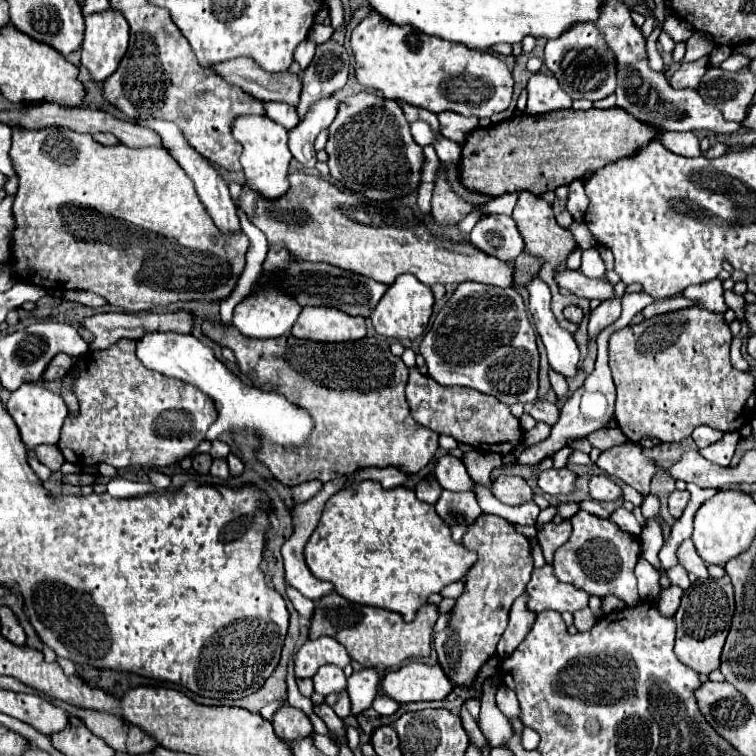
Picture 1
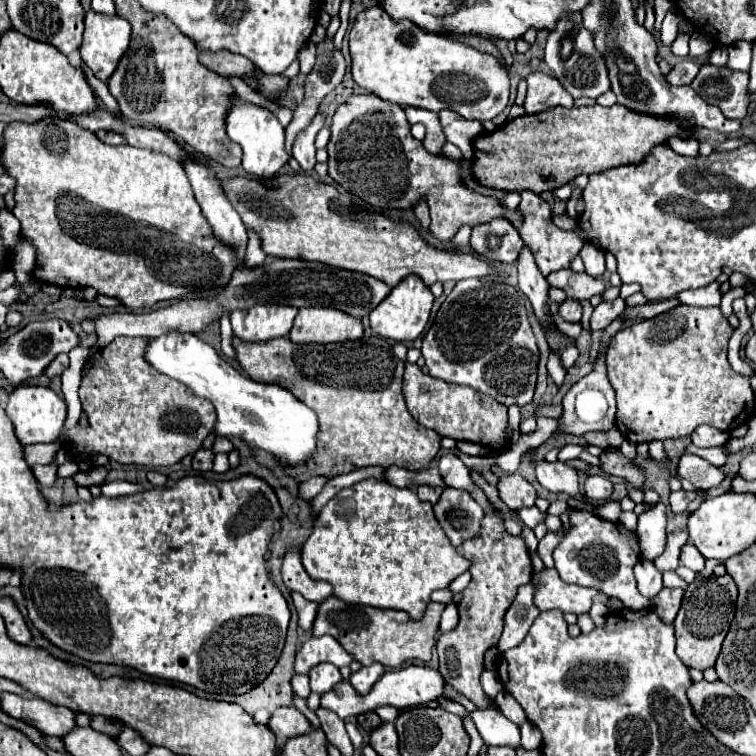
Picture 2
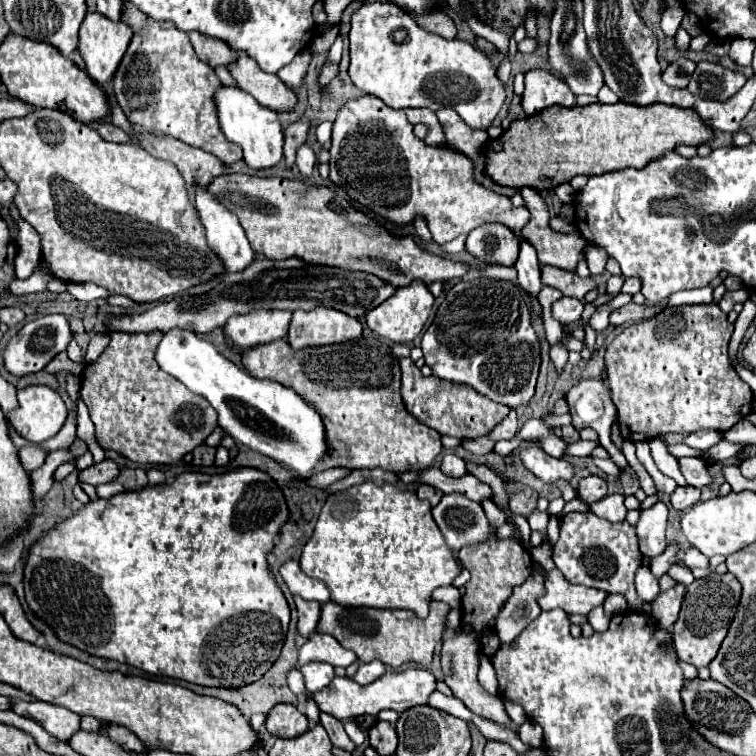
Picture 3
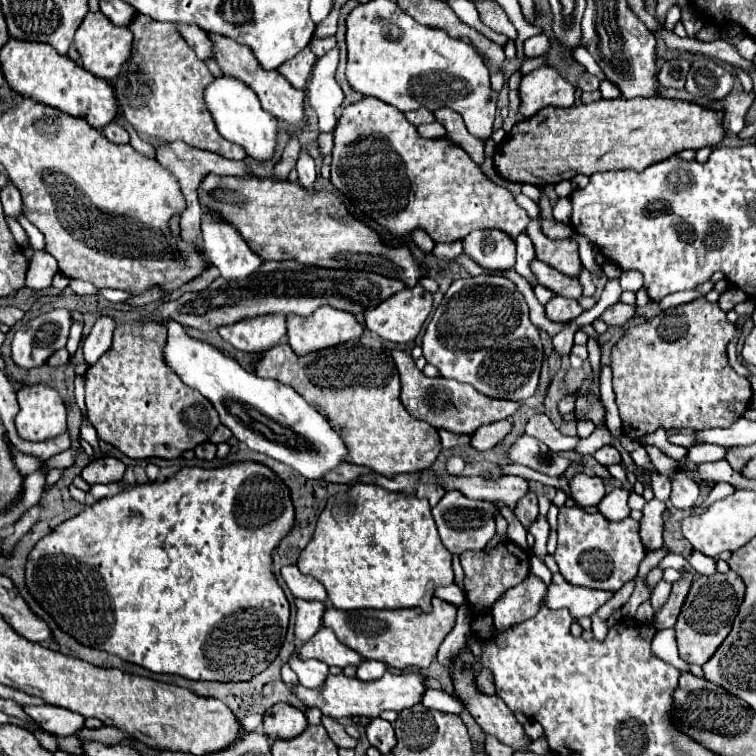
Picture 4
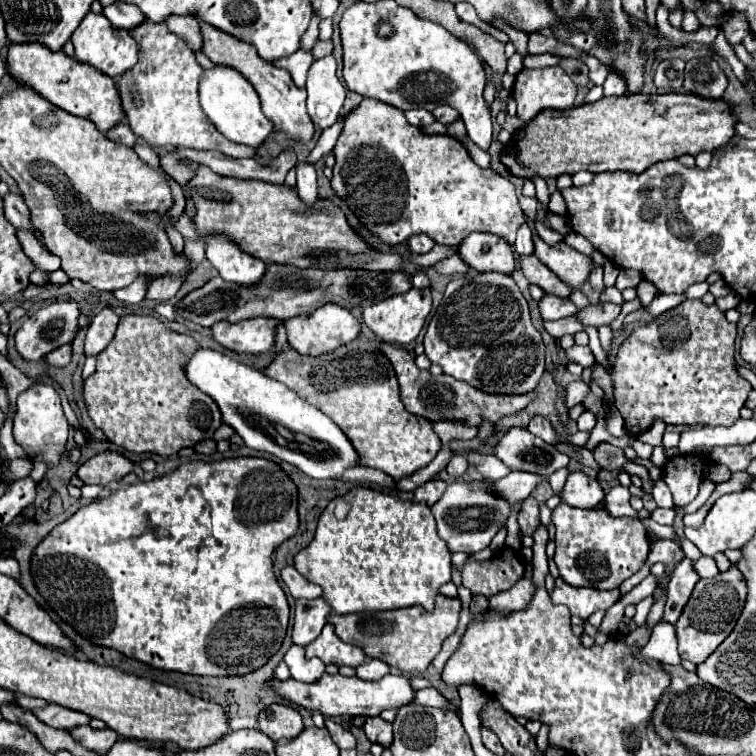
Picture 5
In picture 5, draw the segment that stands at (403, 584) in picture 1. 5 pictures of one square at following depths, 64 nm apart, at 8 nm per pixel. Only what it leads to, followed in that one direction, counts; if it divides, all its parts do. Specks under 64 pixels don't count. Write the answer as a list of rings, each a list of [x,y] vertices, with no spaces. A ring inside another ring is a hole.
[[[356,486],[344,500],[340,496],[326,506],[314,540],[296,554],[294,566],[304,578],[322,586],[324,600],[338,614],[416,604],[430,612],[438,588],[452,580],[450,552],[436,534],[430,508],[368,486]]]

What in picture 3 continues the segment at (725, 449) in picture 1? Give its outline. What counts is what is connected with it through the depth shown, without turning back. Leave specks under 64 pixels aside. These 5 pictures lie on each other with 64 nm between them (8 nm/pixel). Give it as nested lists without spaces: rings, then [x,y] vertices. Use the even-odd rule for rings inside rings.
[[[678,444],[678,446],[668,446],[670,454],[676,456],[676,458],[682,458],[682,456],[706,456],[704,450],[696,450],[696,448],[690,448],[686,444]]]

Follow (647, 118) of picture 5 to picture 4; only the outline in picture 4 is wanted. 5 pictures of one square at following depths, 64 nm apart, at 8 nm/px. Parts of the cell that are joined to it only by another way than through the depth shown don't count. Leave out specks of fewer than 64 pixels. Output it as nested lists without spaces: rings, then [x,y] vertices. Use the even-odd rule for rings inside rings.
[[[652,98],[652,100],[598,100],[592,104],[580,104],[570,108],[548,106],[536,116],[526,118],[506,134],[504,142],[494,150],[494,170],[510,182],[534,184],[538,188],[546,184],[558,184],[562,180],[572,180],[576,174],[592,176],[596,172],[608,170],[644,170],[654,162],[666,160],[682,150],[700,150],[704,146],[716,146],[724,138],[724,128],[720,128],[720,112],[712,112],[692,102],[672,100],[672,98]]]

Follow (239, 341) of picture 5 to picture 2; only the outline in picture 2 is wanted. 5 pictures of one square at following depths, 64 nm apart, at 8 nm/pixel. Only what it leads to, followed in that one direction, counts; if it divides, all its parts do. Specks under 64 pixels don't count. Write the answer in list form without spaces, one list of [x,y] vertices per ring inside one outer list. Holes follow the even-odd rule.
[[[258,304],[232,312],[232,330],[244,342],[266,342],[288,336],[298,310],[286,304]]]

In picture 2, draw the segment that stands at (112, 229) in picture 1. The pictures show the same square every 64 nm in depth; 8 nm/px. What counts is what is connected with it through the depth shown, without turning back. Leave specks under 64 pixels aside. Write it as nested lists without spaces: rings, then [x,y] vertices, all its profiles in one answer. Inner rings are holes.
[[[40,120],[40,124],[8,124],[4,132],[4,148],[2,148],[2,164],[6,172],[16,178],[16,206],[14,216],[20,220],[22,230],[20,236],[30,242],[36,250],[36,268],[32,272],[32,280],[42,284],[54,284],[60,288],[94,288],[98,294],[118,298],[122,306],[138,310],[138,308],[152,308],[156,302],[164,300],[178,300],[192,292],[204,292],[214,288],[228,286],[232,272],[240,268],[240,260],[236,252],[212,236],[212,226],[204,218],[194,192],[190,188],[188,176],[184,176],[184,168],[180,162],[154,150],[140,150],[128,144],[124,146],[108,146],[96,138],[92,132],[84,132],[76,128],[76,124],[68,120]]]

